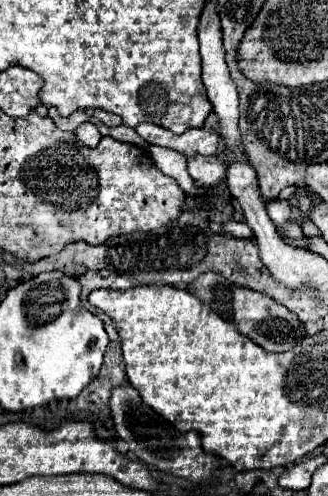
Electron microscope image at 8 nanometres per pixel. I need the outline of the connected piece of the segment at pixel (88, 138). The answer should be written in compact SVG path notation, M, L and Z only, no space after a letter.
M91 122L81 124L81 126L75 130L75 134L77 134L77 138L79 138L83 144L87 144L87 146L91 146L91 148L95 148L95 146L99 144L99 140L101 140L101 134L99 134L97 126L91 124Z

